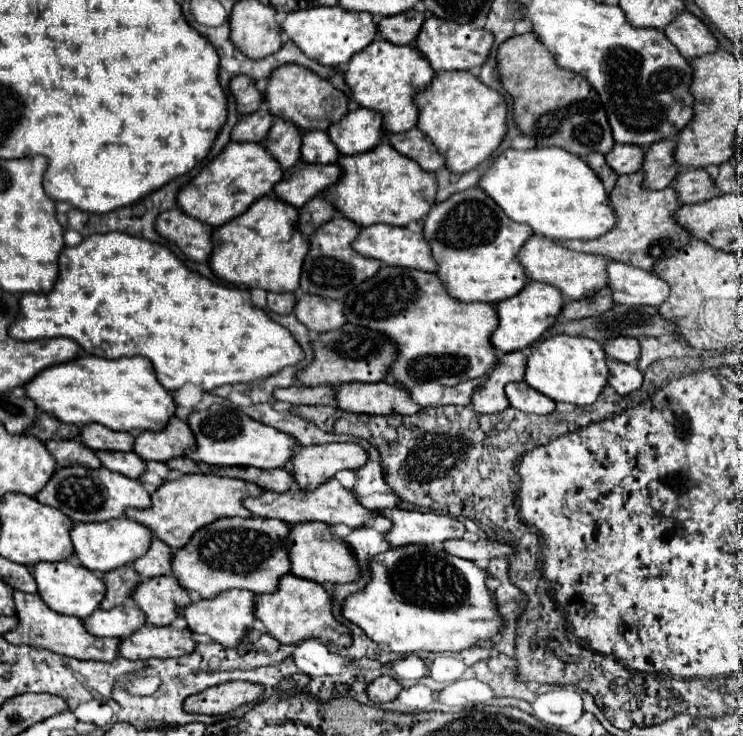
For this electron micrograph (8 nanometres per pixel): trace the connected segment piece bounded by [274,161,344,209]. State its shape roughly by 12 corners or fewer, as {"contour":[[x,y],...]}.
{"contour":[[298,161],[274,195],[300,209],[330,189],[344,171],[338,163]]}

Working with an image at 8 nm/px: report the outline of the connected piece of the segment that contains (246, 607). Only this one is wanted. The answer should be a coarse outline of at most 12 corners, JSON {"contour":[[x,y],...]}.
{"contour":[[234,589],[180,611],[188,629],[224,647],[252,631],[252,591]]}

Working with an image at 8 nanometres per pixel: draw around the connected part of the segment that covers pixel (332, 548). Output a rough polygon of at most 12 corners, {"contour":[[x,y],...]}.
{"contour":[[326,523],[290,529],[292,573],[316,583],[360,579],[348,543]]}

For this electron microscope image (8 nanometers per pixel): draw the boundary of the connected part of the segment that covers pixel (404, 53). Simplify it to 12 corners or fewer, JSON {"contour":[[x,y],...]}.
{"contour":[[380,37],[344,71],[352,99],[388,133],[416,127],[436,71]]}

